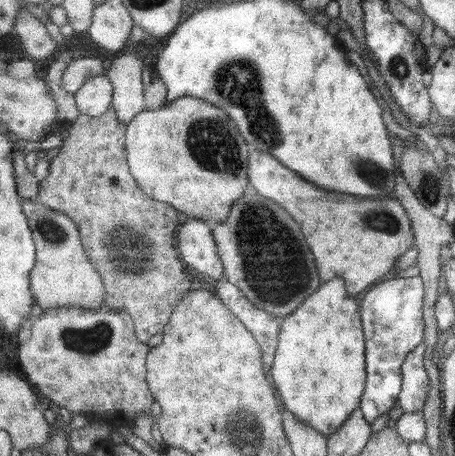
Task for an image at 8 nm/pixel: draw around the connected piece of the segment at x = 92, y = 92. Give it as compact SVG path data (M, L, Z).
M108 74L91 76L87 84L76 93L82 114L94 117L107 114L115 102L115 91L115 85Z

